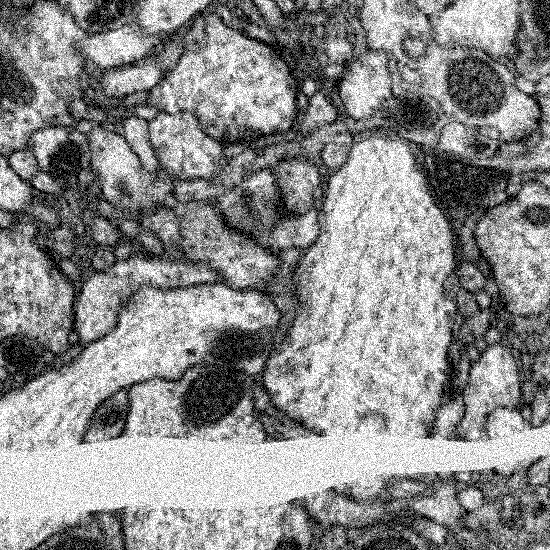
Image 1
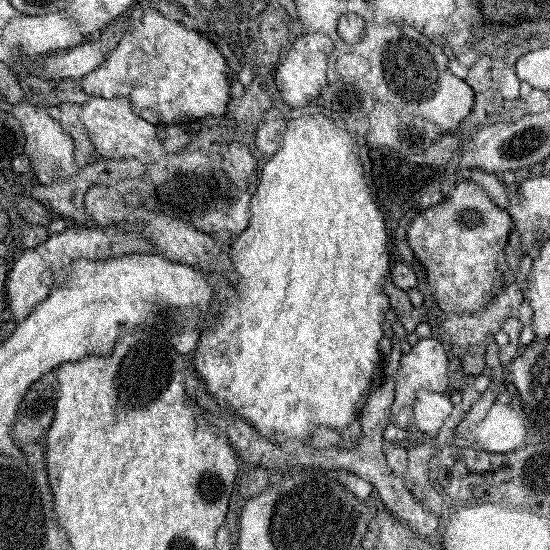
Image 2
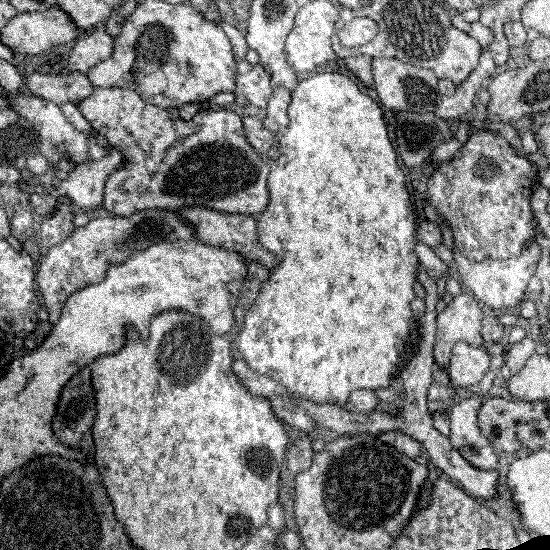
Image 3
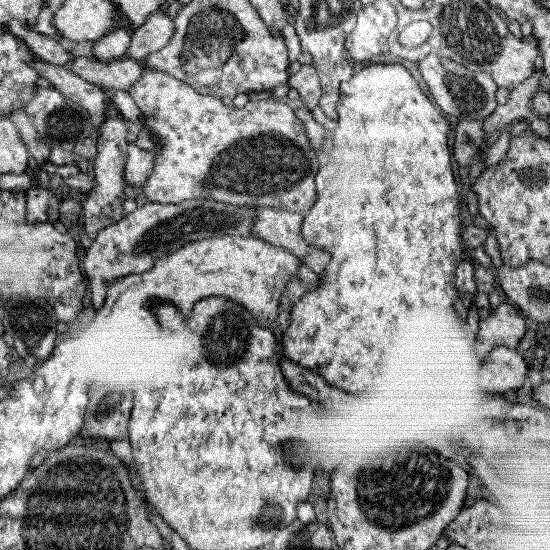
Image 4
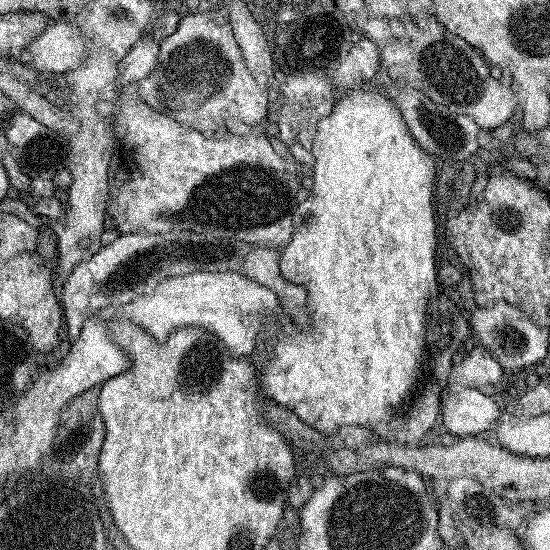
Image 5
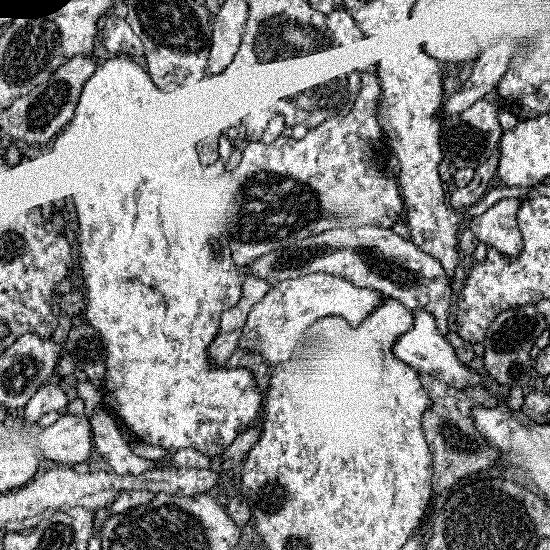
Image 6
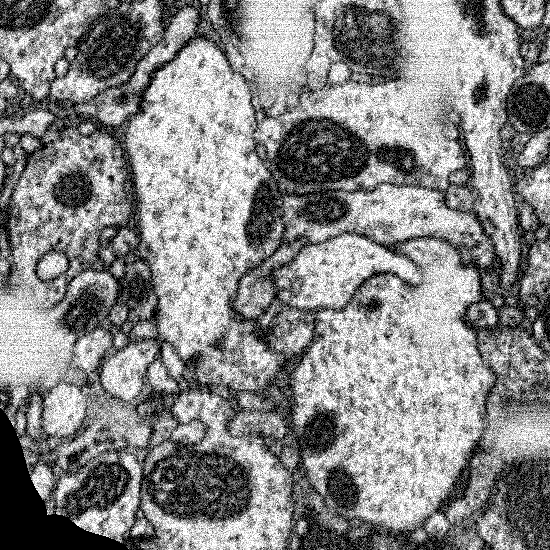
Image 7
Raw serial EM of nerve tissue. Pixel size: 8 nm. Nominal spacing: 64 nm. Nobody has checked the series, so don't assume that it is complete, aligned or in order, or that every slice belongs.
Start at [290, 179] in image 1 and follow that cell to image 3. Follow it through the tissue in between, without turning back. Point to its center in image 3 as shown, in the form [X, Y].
[261, 138]

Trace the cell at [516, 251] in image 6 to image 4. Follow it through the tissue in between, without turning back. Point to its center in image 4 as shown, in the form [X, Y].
[43, 205]

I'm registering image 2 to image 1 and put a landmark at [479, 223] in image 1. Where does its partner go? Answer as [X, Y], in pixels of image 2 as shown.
[413, 225]

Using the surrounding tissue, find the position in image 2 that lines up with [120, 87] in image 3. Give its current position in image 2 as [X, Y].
[110, 97]

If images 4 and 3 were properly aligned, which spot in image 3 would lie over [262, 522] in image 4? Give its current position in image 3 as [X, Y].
[231, 527]

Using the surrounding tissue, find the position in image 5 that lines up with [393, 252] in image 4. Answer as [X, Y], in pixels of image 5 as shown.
[369, 291]

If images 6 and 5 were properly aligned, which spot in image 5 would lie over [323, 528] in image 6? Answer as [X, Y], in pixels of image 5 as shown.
[215, 516]

